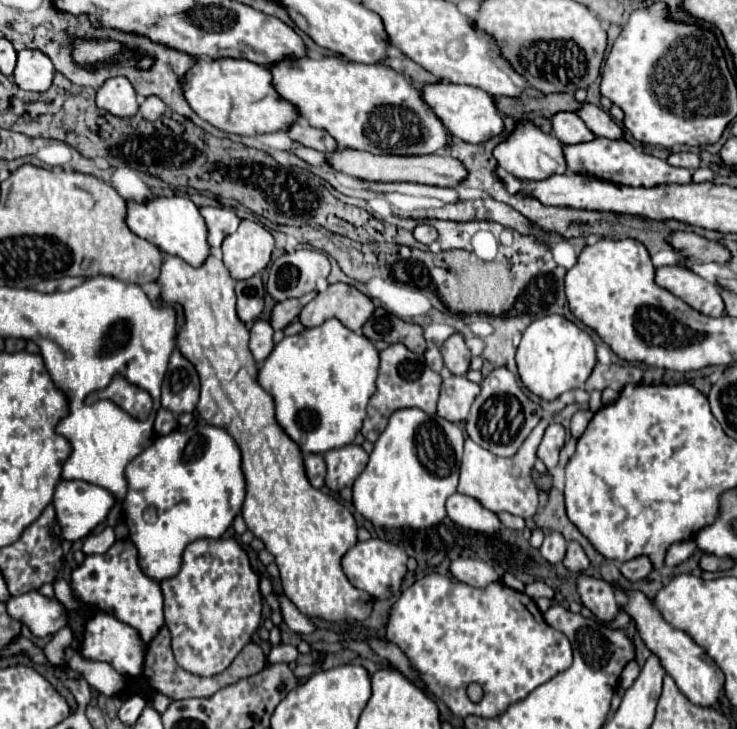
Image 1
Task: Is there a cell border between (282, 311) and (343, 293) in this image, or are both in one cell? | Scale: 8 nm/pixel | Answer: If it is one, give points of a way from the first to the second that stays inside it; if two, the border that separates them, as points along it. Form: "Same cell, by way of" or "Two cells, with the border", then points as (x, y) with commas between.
Two cells, with the border (298, 319), (301, 310), (311, 300), (313, 300), (313, 298), (315, 298), (315, 296), (318, 294), (318, 290)

